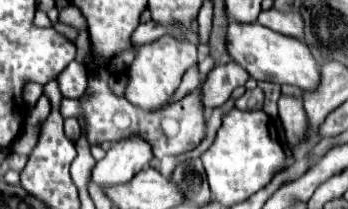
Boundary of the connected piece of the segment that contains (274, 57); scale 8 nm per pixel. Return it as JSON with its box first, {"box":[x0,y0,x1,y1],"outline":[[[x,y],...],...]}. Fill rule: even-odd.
{"box":[227,24,321,92],"outline":[[[229,24],[227,26],[227,50],[231,58],[247,68],[251,72],[251,78],[257,82],[275,82],[275,84],[291,84],[301,88],[303,92],[315,90],[321,82],[321,70],[319,62],[311,54],[311,48],[295,40],[291,36],[283,36],[279,32],[271,32],[269,28],[263,28],[261,24]]]}

